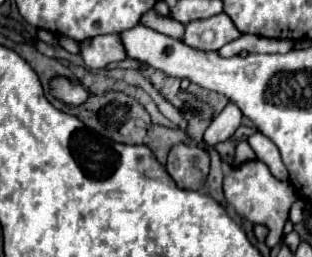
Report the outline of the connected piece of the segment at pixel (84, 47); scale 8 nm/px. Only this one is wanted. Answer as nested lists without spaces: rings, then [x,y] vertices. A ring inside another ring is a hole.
[[[99,35],[79,45],[81,57],[89,69],[103,69],[111,61],[119,63],[127,59],[127,53],[123,53],[123,45],[119,45],[119,35]]]

